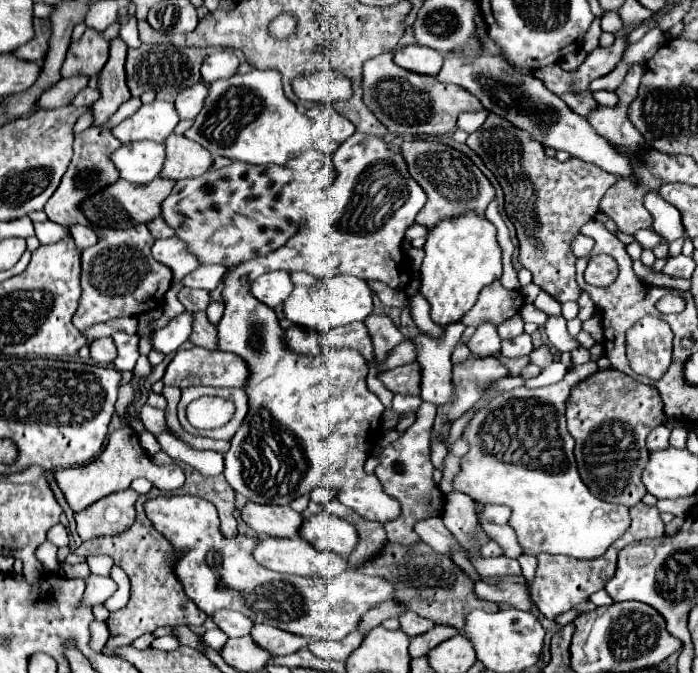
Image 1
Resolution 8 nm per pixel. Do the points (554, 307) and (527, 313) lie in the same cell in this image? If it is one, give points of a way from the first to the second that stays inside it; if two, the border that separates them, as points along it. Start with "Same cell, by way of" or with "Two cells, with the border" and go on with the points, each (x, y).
Two cells, with the border (533, 304), (535, 305), (535, 307), (537, 307), (537, 309), (540, 309), (541, 311), (543, 311), (543, 313), (546, 313), (548, 316)

